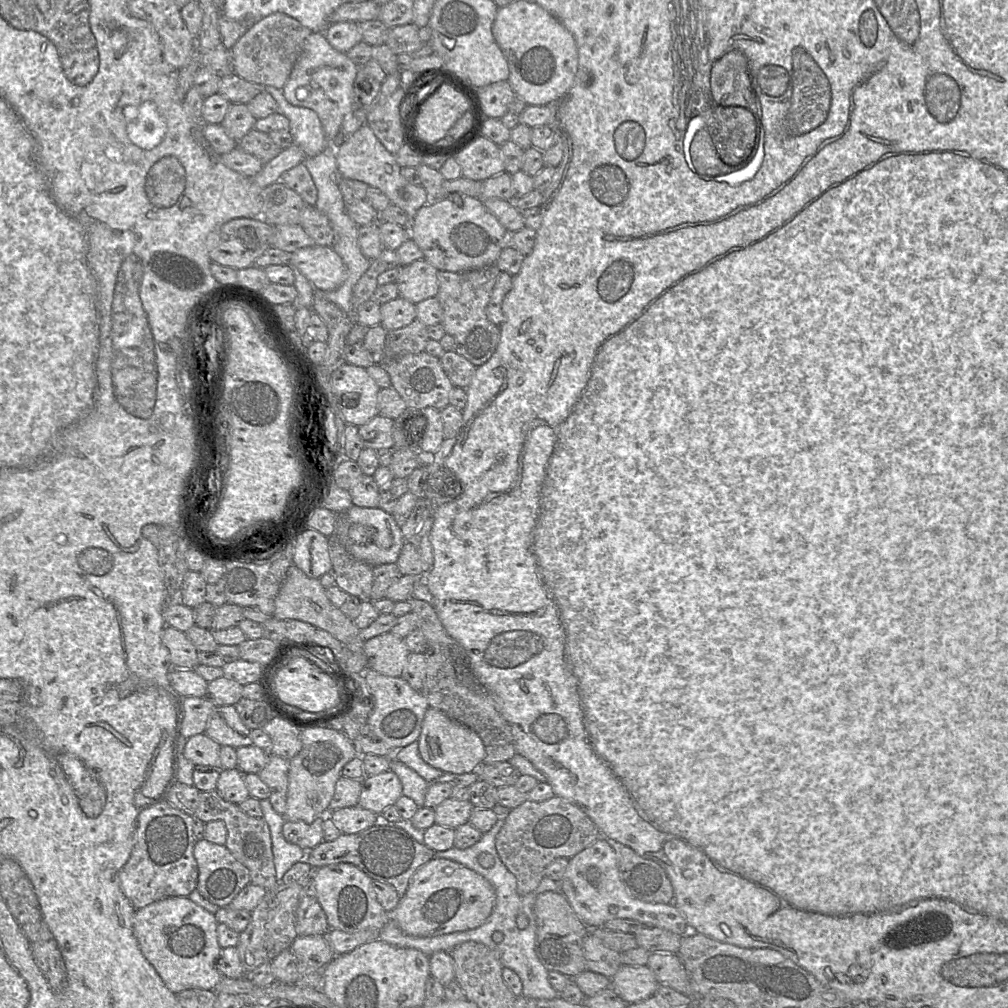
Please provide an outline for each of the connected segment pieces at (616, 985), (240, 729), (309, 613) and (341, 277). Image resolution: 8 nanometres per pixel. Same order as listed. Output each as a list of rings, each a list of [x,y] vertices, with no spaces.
[[[622,965],[610,978],[610,987],[627,1004],[633,1004],[656,995],[659,982],[647,965]]]
[[[234,705],[216,706],[205,733],[221,746],[237,749],[253,744],[251,730],[244,725]]]
[[[293,564],[287,570],[286,577],[275,598],[273,617],[281,621],[299,620],[306,622],[316,629],[330,633],[342,644],[350,643],[352,639],[360,638],[360,630],[354,621],[347,617],[339,607],[332,604],[326,595],[326,589],[321,585],[319,579],[308,577]]]
[[[312,245],[290,255],[290,265],[296,267],[317,291],[338,289],[347,278],[341,257],[331,246]]]

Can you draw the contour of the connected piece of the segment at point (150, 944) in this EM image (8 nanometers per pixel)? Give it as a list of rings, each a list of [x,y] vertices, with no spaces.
[[[188,897],[164,898],[134,913],[133,930],[140,950],[174,994],[191,988],[214,990],[222,979],[217,969],[222,950],[217,927],[215,915]]]

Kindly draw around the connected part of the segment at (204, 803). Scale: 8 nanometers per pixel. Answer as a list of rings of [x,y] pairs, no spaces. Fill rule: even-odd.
[[[216,789],[200,792],[199,805],[193,817],[204,823],[213,820],[223,821],[227,828],[225,846],[248,869],[251,883],[263,887],[268,892],[276,893],[279,890],[280,883],[276,879],[270,830],[262,817],[249,816],[237,804],[224,800]]]

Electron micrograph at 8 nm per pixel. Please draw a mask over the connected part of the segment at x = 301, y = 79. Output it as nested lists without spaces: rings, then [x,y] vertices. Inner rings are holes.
[[[312,32],[305,41],[303,51],[281,89],[285,99],[293,106],[312,109],[322,124],[328,146],[341,129],[344,116],[353,107],[353,84],[358,66],[346,53],[337,51],[324,33]]]

